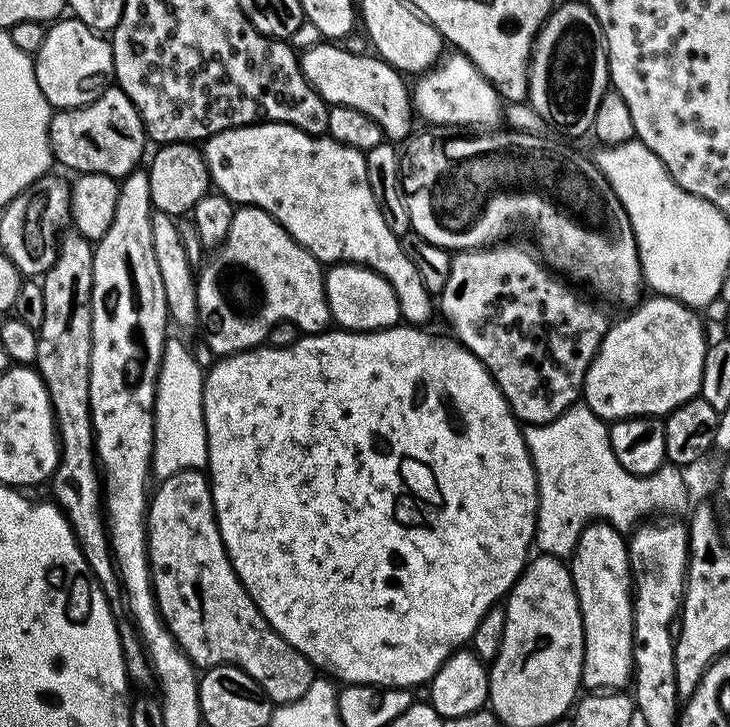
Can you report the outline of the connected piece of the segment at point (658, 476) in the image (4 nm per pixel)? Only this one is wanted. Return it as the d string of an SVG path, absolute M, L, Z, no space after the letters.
M583 402L573 404L549 424L527 425L523 433L536 471L540 499L534 544L543 555L571 557L580 531L590 523L603 522L632 530L642 518L655 517L655 512L676 514L683 504L689 503L679 467L665 466L649 476L635 476L622 470L614 450L610 450L608 424Z

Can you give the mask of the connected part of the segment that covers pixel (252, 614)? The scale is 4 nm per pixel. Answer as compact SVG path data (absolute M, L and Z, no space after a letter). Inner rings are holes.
M187 468L173 476L163 477L157 484L160 485L157 488L155 485L148 501L148 562L152 566L152 586L156 594L156 604L160 607L160 616L164 619L164 624L170 630L170 634L176 640L178 647L186 653L188 659L196 665L197 669L207 670L217 668L219 664L232 664L246 674L250 674L250 678L254 678L254 682L258 682L258 686L262 686L262 690L272 699L273 705L289 704L302 698L302 694L306 694L306 690L310 690L312 685L314 679L313 666L305 656L298 654L298 650L294 650L294 646L290 646L290 642L286 642L275 632L270 626L270 622L266 622L266 618L262 618L258 606L254 606L250 594L236 577L236 571L226 554L226 546L222 542L222 534L218 530L216 511L212 501L212 486L208 482L207 475L201 469Z

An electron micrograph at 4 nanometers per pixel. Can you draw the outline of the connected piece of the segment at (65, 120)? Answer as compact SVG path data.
M115 86L86 106L53 111L48 137L53 157L73 168L76 174L93 172L123 178L137 171L145 159L146 133L140 112L123 90Z

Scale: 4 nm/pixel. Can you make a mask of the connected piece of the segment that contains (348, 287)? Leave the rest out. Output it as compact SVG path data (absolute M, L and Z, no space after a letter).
M361 264L331 265L324 277L324 289L332 319L341 329L350 332L381 332L384 328L394 328L401 323L398 298L390 282Z

